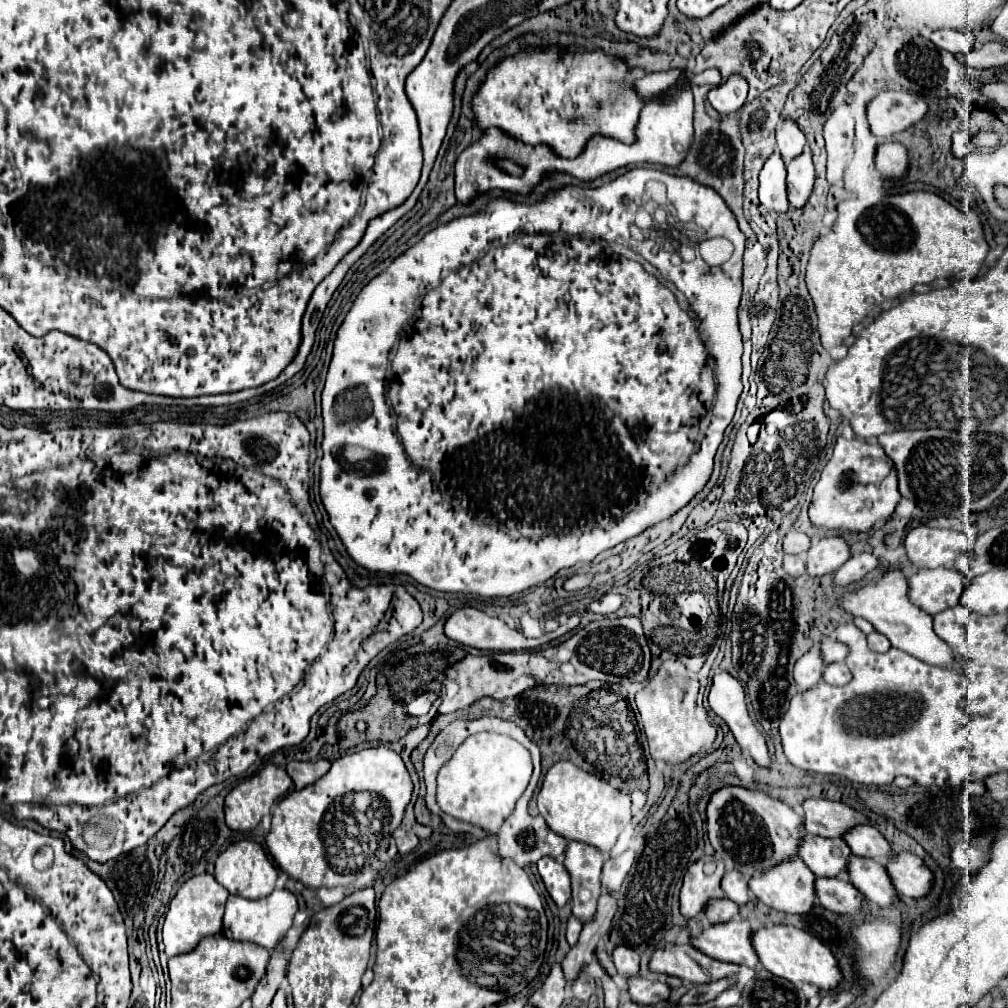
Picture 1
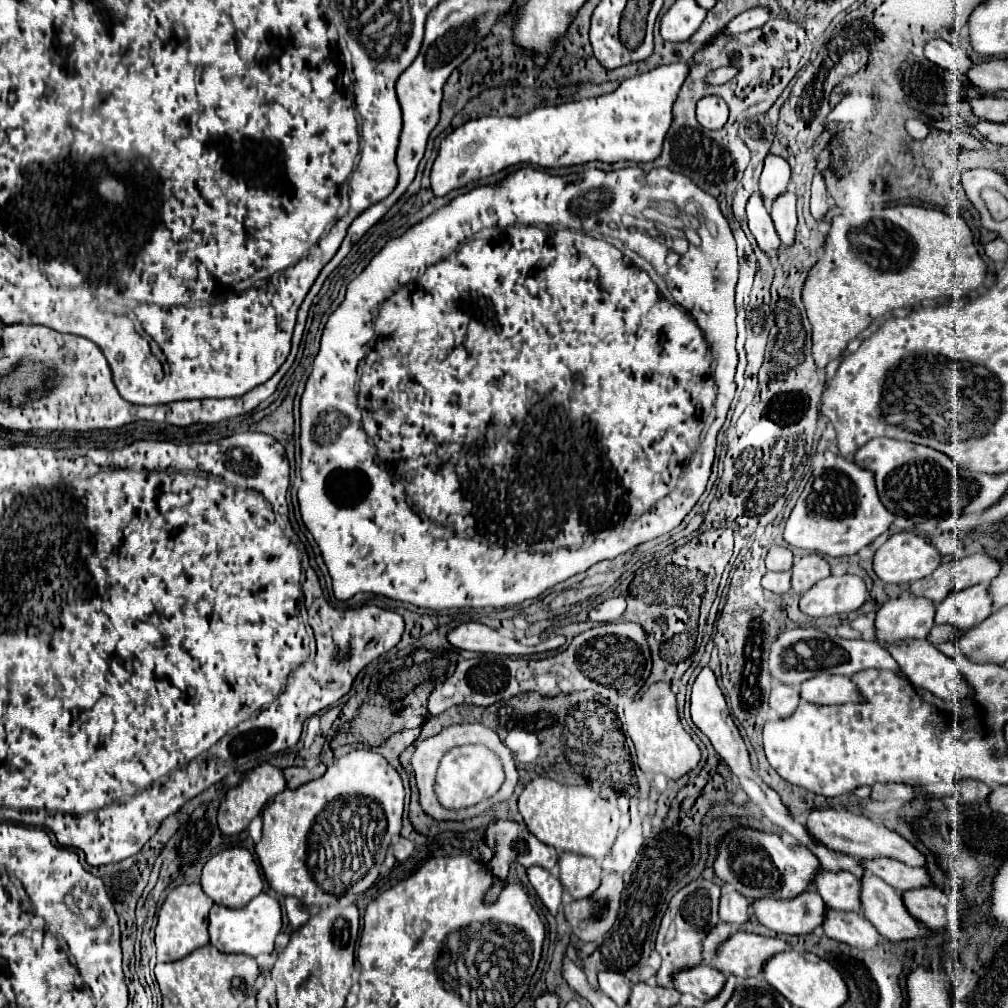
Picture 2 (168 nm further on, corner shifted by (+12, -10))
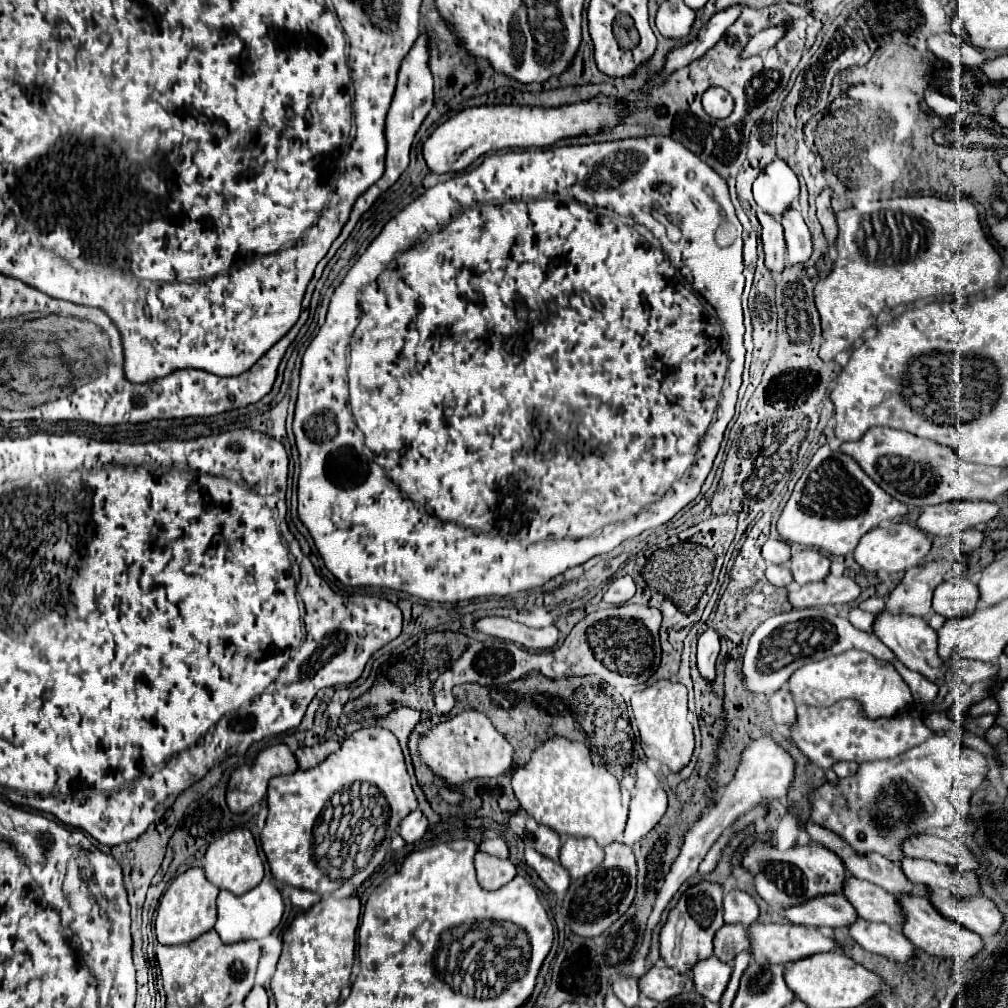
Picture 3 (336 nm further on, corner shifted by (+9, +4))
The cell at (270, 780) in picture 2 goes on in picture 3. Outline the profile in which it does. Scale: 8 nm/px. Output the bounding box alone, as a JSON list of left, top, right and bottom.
[227,744,295,814]

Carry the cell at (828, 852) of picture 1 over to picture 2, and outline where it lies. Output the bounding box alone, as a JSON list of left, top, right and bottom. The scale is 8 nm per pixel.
[814,870,862,914]

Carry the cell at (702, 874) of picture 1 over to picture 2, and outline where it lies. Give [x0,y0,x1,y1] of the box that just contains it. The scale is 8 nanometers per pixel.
[656,878,720,988]

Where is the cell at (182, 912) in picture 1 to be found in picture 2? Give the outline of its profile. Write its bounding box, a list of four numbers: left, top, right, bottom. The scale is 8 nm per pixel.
[156,884,214,962]

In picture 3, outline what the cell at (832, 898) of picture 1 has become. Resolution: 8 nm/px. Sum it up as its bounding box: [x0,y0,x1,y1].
[849,918,915,962]

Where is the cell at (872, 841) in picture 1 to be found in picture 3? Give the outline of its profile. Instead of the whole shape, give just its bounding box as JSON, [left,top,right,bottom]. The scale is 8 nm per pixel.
[899,858,979,898]

